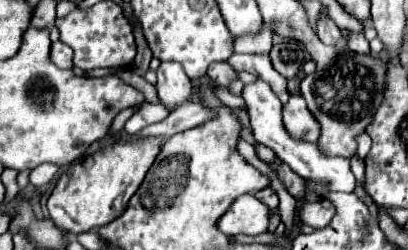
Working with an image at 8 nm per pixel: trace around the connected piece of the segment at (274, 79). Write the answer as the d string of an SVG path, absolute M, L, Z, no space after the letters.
M233 54L229 58L229 64L239 70L239 72L251 72L253 76L257 76L259 80L267 82L271 86L271 90L277 94L277 98L281 100L281 104L287 104L289 100L289 92L287 92L287 80L283 80L283 76L279 76L279 72L275 72L269 56L257 56L257 54Z

